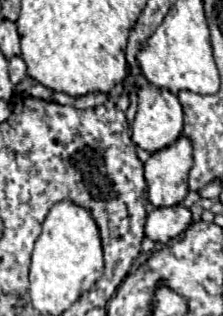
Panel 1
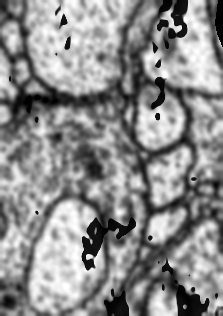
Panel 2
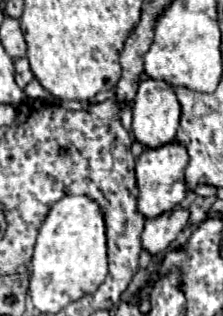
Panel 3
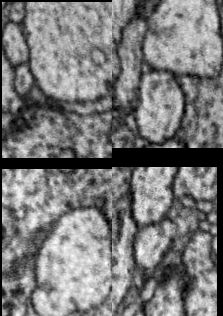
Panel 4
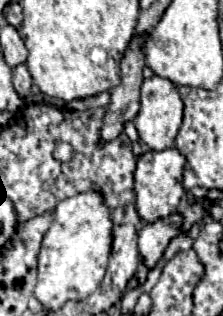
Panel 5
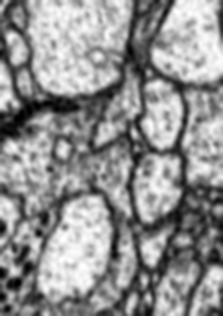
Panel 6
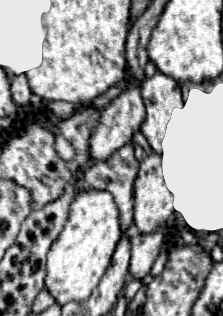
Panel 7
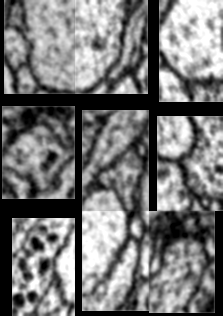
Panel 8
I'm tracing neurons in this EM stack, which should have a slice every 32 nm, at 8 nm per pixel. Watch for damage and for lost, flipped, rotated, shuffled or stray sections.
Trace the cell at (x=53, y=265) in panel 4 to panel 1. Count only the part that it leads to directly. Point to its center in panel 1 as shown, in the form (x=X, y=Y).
(x=68, y=260)

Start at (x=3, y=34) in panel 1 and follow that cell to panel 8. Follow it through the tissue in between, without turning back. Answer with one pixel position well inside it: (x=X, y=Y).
(x=15, y=49)

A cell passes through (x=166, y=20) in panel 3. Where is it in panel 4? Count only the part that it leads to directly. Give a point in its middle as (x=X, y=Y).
(x=186, y=34)

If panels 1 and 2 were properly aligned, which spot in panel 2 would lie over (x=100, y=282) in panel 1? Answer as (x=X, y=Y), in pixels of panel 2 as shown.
(x=103, y=286)

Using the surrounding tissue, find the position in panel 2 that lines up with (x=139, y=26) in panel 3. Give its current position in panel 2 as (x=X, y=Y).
(x=137, y=20)

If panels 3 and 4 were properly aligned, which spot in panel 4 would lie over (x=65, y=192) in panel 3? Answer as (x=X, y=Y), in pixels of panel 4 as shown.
(x=68, y=206)

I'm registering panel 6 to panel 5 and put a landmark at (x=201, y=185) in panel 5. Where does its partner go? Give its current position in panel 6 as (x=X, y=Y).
(x=204, y=184)

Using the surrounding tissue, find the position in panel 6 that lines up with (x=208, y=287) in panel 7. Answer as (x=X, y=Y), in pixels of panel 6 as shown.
(x=200, y=294)

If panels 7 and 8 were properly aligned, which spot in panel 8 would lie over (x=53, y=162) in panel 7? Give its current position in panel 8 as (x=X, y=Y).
(x=52, y=152)

